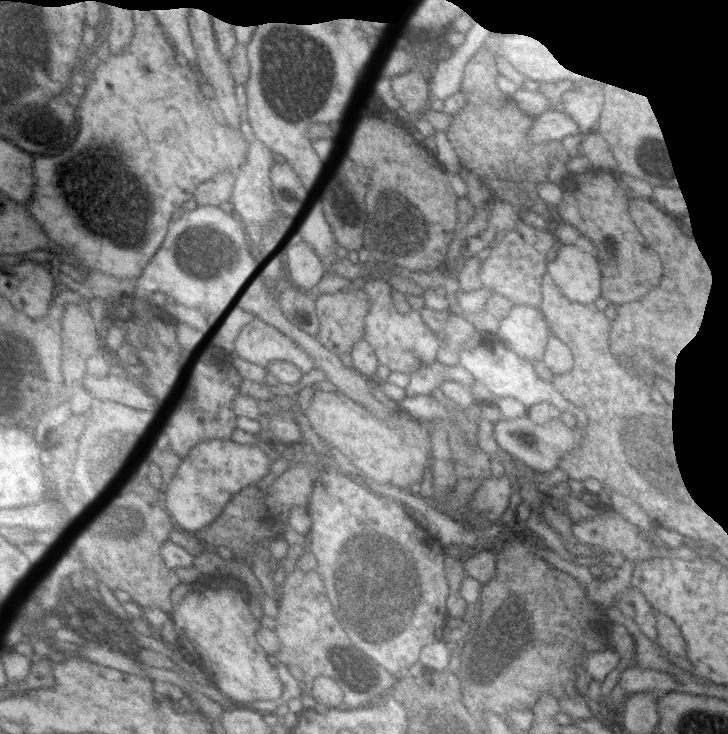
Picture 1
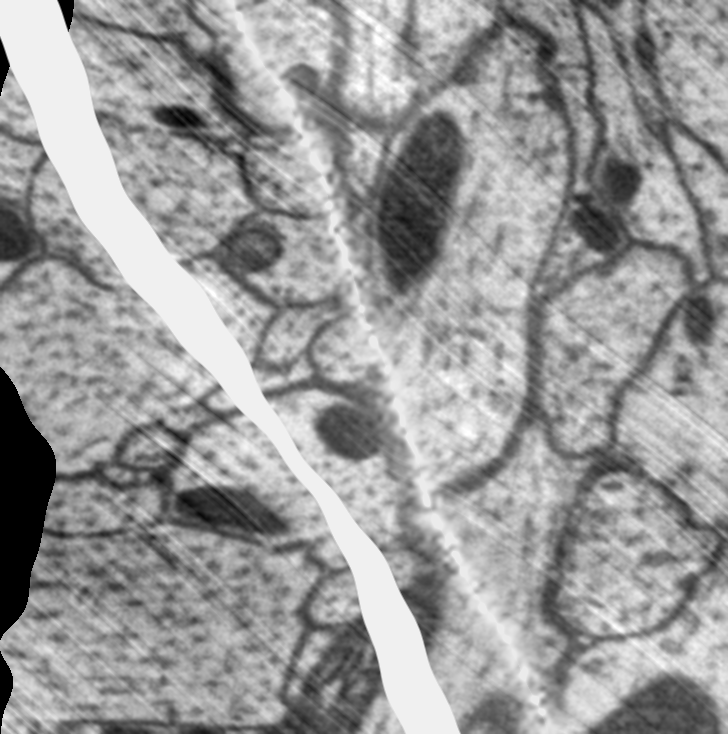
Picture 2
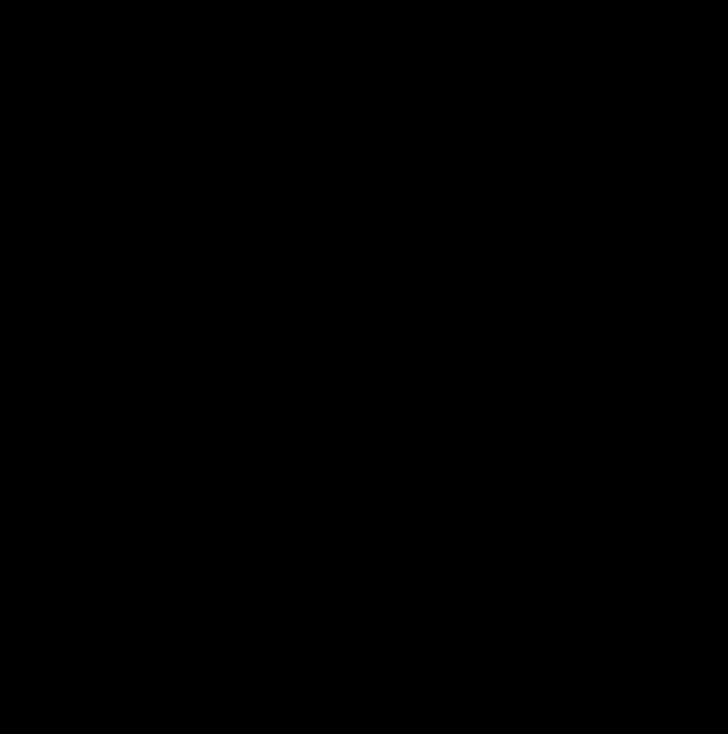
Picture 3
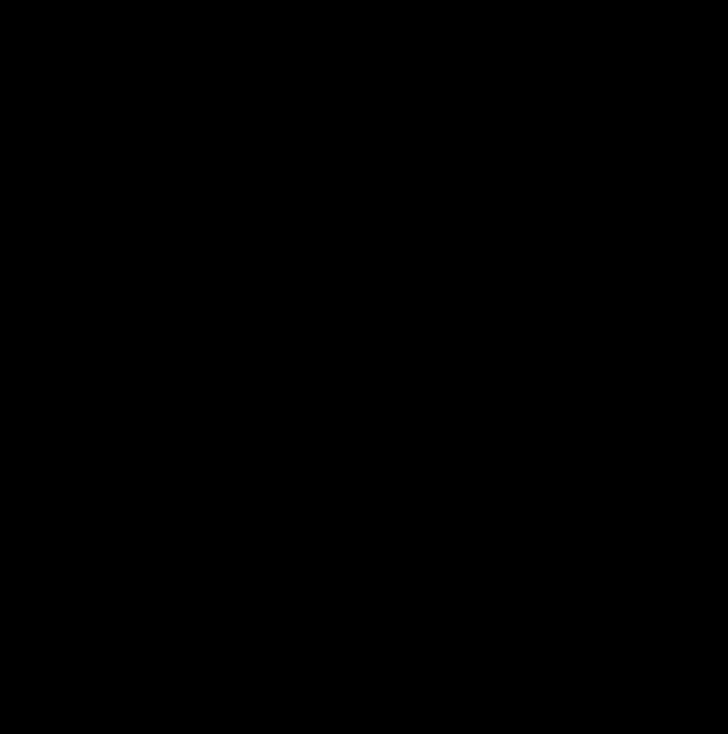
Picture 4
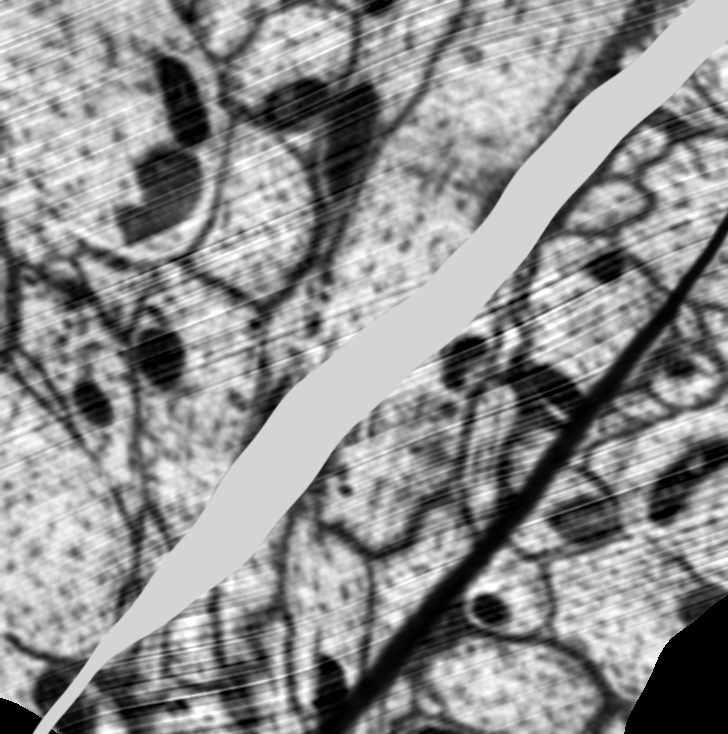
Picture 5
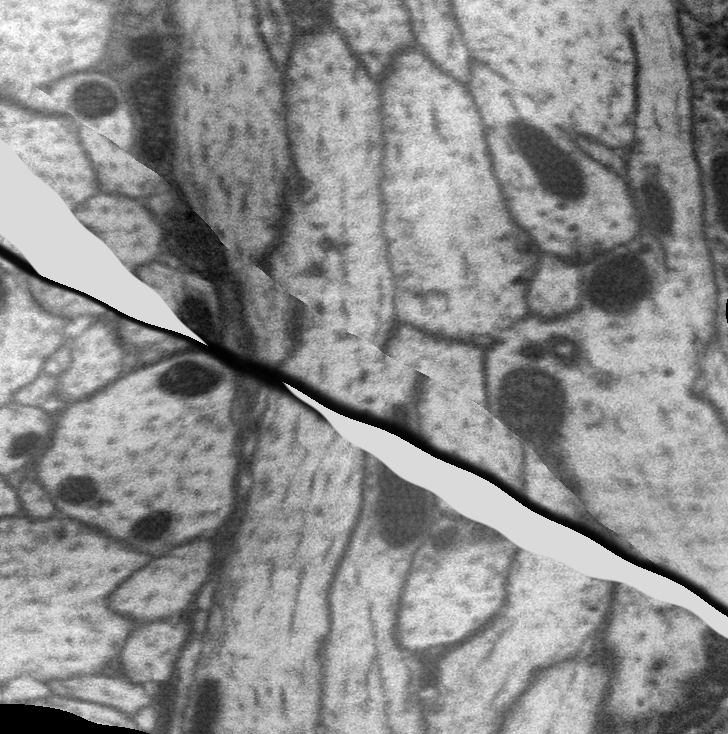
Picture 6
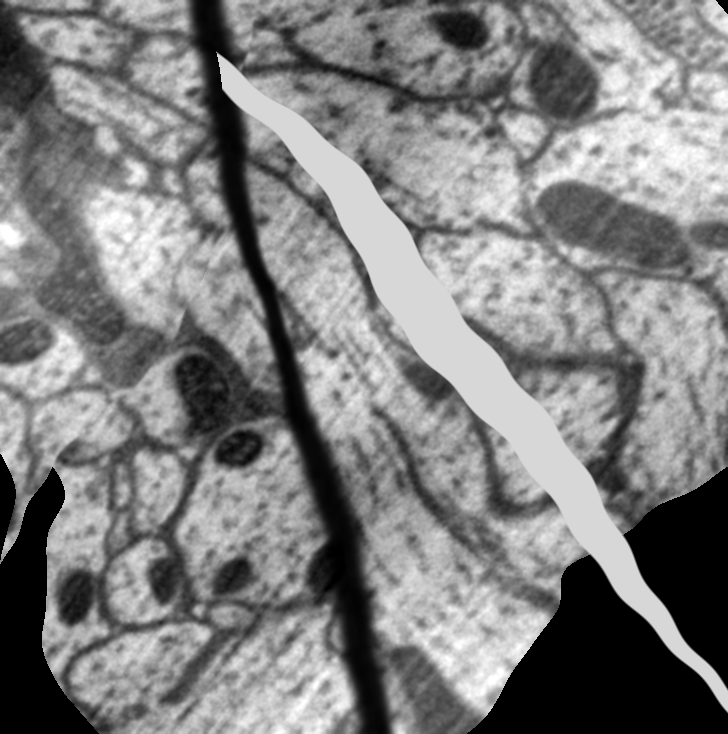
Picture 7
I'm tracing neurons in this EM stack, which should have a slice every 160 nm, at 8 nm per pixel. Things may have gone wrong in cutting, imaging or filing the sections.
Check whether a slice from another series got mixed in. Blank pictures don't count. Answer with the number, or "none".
1

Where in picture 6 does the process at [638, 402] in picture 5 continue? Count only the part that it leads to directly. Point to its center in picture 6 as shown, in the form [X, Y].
[41, 393]

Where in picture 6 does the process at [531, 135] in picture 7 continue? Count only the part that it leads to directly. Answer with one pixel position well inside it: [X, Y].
[556, 289]

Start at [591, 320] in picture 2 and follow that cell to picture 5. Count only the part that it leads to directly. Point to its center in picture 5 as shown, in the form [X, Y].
[265, 223]

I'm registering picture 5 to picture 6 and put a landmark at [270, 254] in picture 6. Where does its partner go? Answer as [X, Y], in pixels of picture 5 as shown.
[420, 448]

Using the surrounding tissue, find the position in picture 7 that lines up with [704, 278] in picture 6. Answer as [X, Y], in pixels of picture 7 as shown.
[607, 11]

